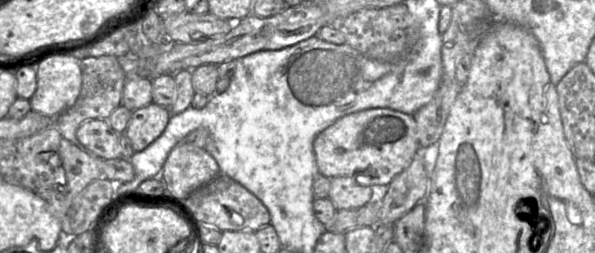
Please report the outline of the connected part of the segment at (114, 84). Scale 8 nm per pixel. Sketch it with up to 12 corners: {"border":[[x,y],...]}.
{"border":[[81,59],[82,86],[55,119],[64,139],[89,120],[108,120],[122,105],[126,60]]}

